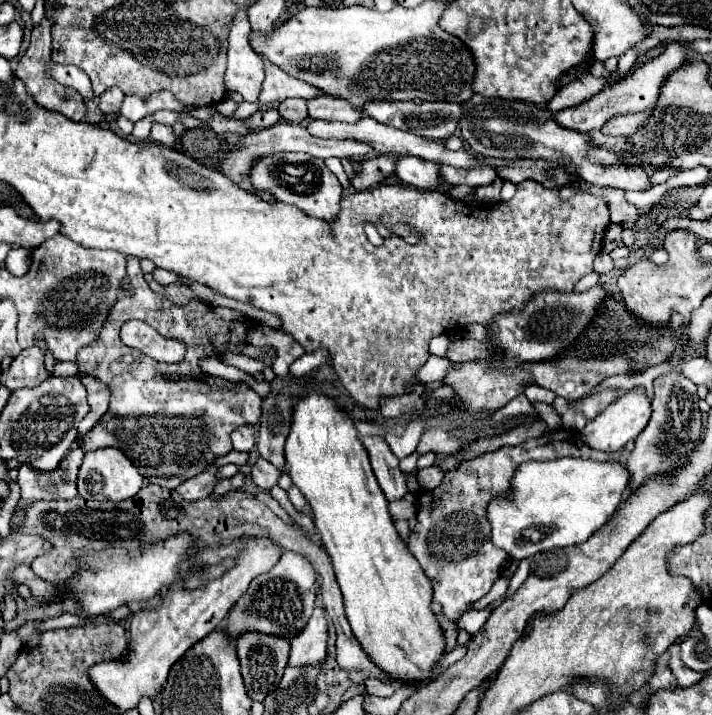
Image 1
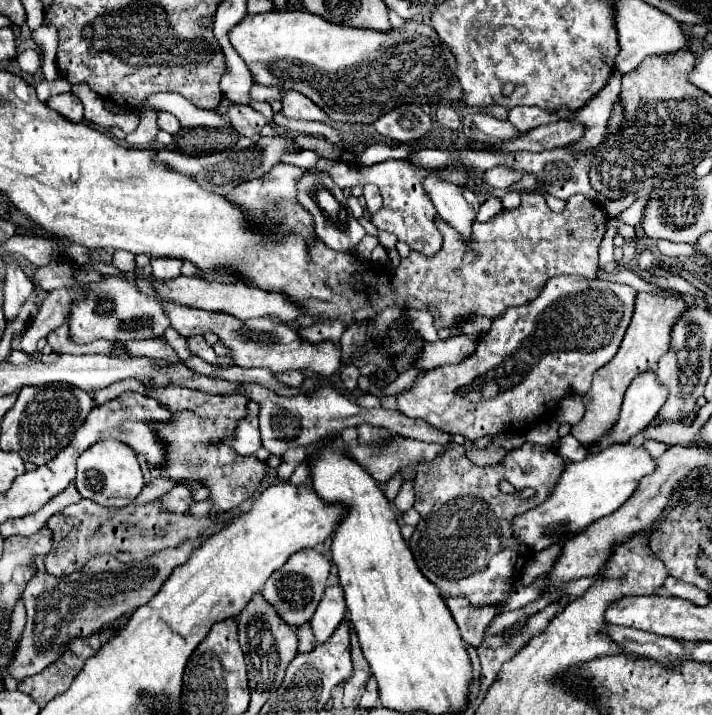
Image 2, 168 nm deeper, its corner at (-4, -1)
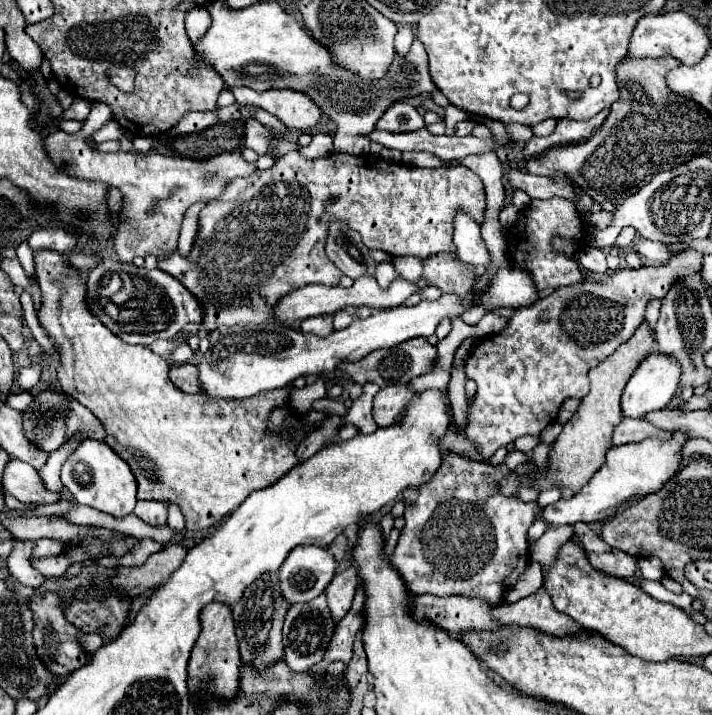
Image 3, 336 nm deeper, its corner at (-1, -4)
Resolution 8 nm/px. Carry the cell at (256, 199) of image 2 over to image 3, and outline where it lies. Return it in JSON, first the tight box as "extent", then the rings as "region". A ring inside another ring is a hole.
{"extent":[157,152,485,332],"region":[[[289,152],[285,156],[279,156],[277,162],[273,164],[273,168],[263,170],[263,172],[257,170],[257,174],[251,174],[249,178],[235,178],[233,182],[229,182],[229,186],[225,186],[225,190],[221,192],[221,196],[217,196],[215,202],[205,204],[203,210],[199,212],[199,232],[195,236],[191,254],[189,256],[181,256],[175,250],[169,256],[157,260],[157,268],[161,268],[163,272],[171,274],[173,278],[177,278],[183,286],[187,286],[187,290],[191,290],[191,294],[201,302],[201,306],[205,306],[205,322],[201,322],[201,330],[205,330],[205,332],[217,330],[219,326],[235,326],[235,324],[245,326],[245,324],[277,322],[277,318],[269,318],[269,306],[273,306],[273,302],[277,302],[277,298],[281,298],[289,290],[297,290],[297,288],[307,286],[307,284],[325,284],[325,286],[337,286],[339,284],[341,270],[337,270],[337,266],[325,254],[327,228],[329,228],[329,222],[333,218],[337,218],[339,222],[347,224],[351,230],[359,232],[361,240],[371,250],[385,250],[391,256],[429,258],[429,256],[435,256],[435,254],[441,254],[441,252],[455,252],[455,246],[453,246],[453,214],[459,208],[465,210],[465,214],[473,216],[473,220],[477,224],[483,222],[483,214],[485,214],[485,188],[483,188],[483,180],[475,172],[471,172],[469,168],[465,168],[461,164],[453,166],[453,168],[419,168],[419,166],[405,166],[405,164],[391,164],[391,162],[385,162],[385,160],[381,160],[381,158],[373,156],[373,154],[353,156],[353,154],[339,154],[339,152],[335,152],[333,156],[323,156],[323,158],[309,160],[309,158],[301,156],[299,152]],[[331,196],[339,196],[339,200],[331,202]]]}

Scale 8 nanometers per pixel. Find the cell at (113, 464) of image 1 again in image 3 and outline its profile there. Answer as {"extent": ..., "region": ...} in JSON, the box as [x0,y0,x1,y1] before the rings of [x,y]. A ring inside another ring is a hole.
{"extent":[61,440,137,518],"region":[[[85,440],[77,446],[77,450],[65,460],[61,468],[61,482],[65,490],[69,490],[77,504],[91,506],[115,518],[125,518],[133,512],[137,502],[137,482],[131,474],[131,468],[125,460],[121,460],[105,442]]]}

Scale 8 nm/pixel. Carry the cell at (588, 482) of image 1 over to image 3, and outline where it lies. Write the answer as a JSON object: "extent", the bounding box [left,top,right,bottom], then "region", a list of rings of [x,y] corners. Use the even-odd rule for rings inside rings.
{"extent":[543,430,689,526],"region":[[[671,430],[669,440],[661,440],[657,436],[645,438],[643,442],[611,446],[607,450],[605,464],[593,474],[593,478],[581,488],[579,494],[569,500],[559,500],[543,510],[543,518],[547,526],[575,524],[575,522],[597,522],[607,520],[617,514],[617,510],[633,500],[639,500],[647,494],[659,490],[681,466],[681,452],[685,442],[689,440],[687,430]]]}

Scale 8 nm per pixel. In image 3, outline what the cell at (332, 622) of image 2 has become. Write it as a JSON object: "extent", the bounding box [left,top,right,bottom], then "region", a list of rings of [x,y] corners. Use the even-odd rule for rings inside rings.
{"extent":[325,566,359,620],"region":[[[349,566],[343,572],[339,572],[327,586],[325,594],[327,594],[329,610],[335,620],[341,620],[349,612],[357,586],[359,586],[359,576],[357,576],[355,566]]]}

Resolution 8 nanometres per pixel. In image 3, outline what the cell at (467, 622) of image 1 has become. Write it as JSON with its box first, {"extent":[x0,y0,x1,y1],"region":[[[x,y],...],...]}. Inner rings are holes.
{"extent":[531,526,573,566],"region":[[[555,526],[553,530],[547,530],[531,546],[531,558],[539,560],[545,566],[551,566],[555,562],[559,546],[565,544],[565,542],[569,542],[571,538],[573,538],[573,526]]]}

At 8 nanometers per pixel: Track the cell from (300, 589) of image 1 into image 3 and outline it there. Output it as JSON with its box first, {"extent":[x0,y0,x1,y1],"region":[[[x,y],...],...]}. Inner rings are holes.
{"extent":[281,546,335,602],"region":[[[297,546],[281,566],[281,592],[285,600],[309,602],[319,596],[335,576],[335,558],[327,548]]]}

